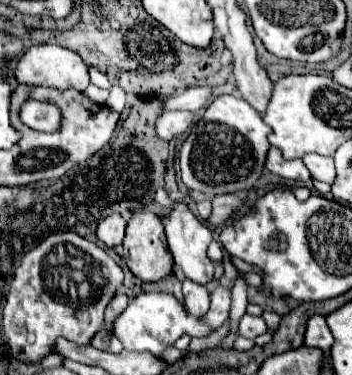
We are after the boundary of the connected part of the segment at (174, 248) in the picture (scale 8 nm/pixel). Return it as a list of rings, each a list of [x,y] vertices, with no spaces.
[[[176,201],[176,207],[172,209],[172,213],[170,213],[168,221],[166,221],[166,239],[168,239],[168,249],[170,249],[172,257],[174,257],[174,263],[178,265],[178,269],[182,269],[186,279],[190,279],[190,281],[194,281],[198,285],[208,285],[214,279],[214,265],[206,255],[206,249],[208,249],[208,245],[212,241],[212,233],[180,201]]]

